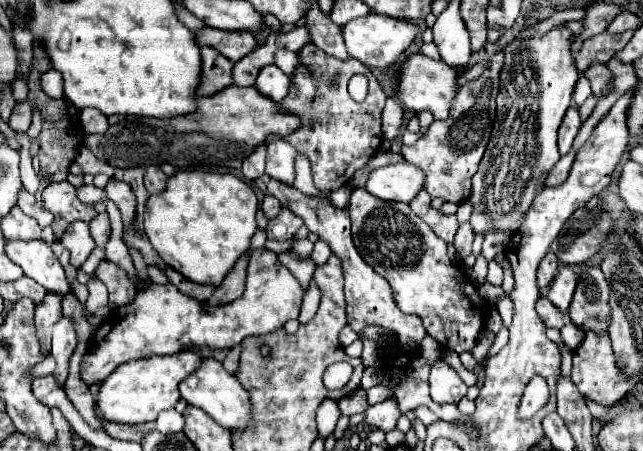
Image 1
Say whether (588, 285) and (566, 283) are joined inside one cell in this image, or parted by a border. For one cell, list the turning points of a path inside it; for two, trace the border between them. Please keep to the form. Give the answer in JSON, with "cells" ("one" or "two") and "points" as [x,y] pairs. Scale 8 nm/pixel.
{"cells":"two","points":[[569,310],[569,306],[571,305],[579,281],[579,276]]}

